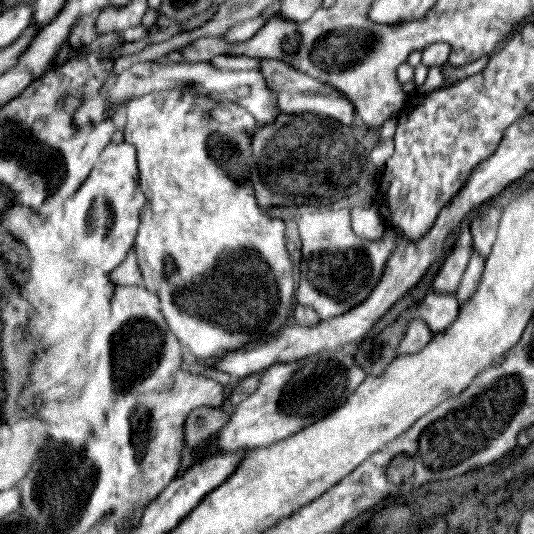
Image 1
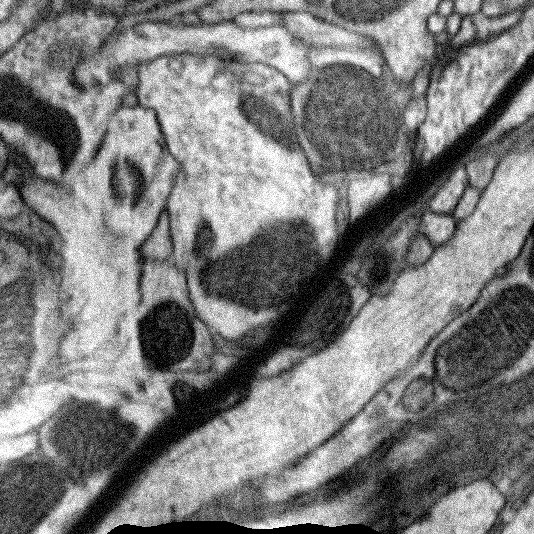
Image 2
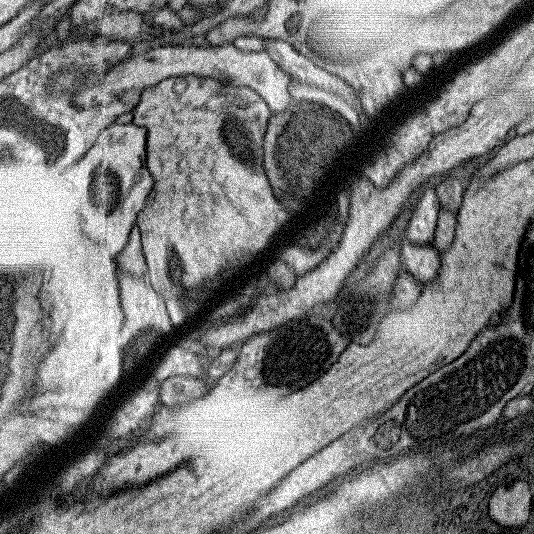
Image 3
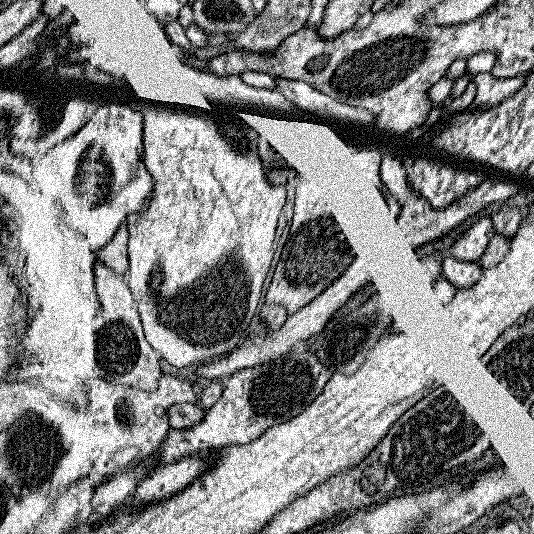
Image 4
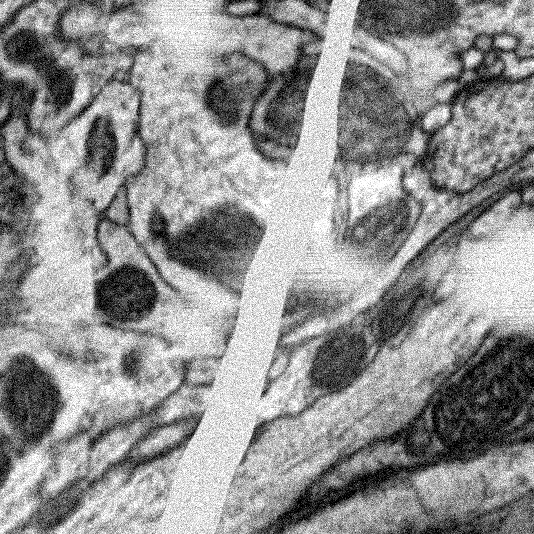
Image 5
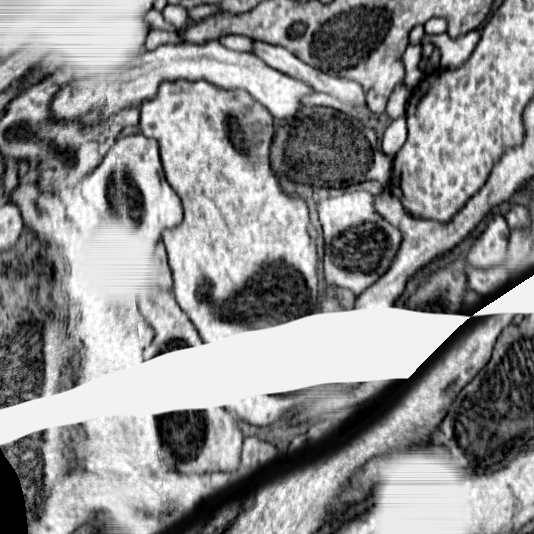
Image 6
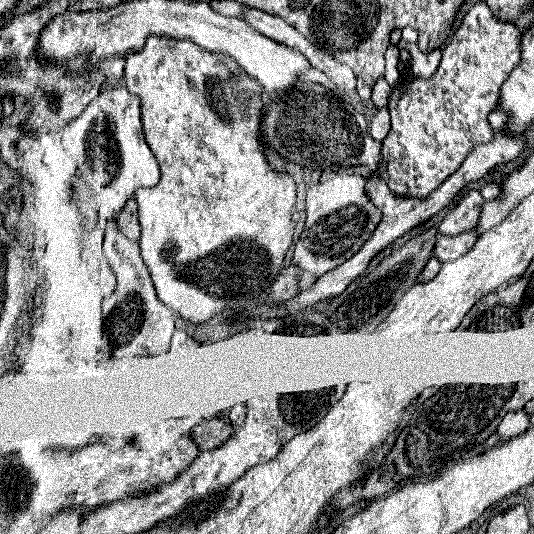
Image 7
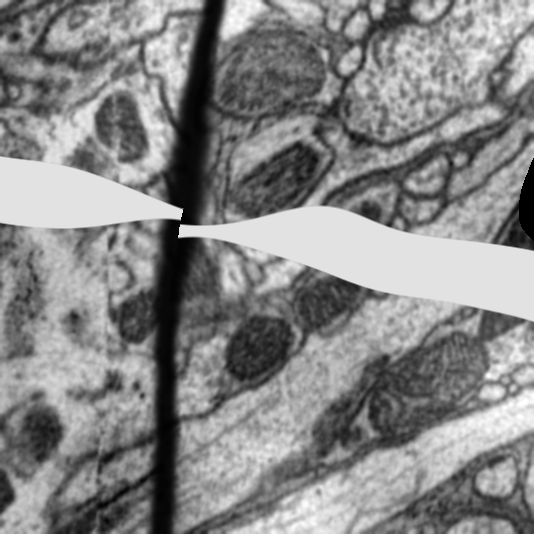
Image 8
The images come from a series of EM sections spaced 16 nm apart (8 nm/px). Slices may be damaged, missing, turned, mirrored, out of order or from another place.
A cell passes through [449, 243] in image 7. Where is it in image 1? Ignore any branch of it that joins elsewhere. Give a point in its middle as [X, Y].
[438, 314]

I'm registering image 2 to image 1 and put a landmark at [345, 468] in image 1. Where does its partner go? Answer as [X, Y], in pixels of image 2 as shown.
[356, 404]

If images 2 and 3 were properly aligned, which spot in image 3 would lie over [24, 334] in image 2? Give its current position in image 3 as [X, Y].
[3, 352]

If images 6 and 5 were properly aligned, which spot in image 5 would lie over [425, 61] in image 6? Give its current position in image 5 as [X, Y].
[486, 67]

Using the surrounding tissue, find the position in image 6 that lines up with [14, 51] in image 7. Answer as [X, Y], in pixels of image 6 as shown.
[24, 119]

